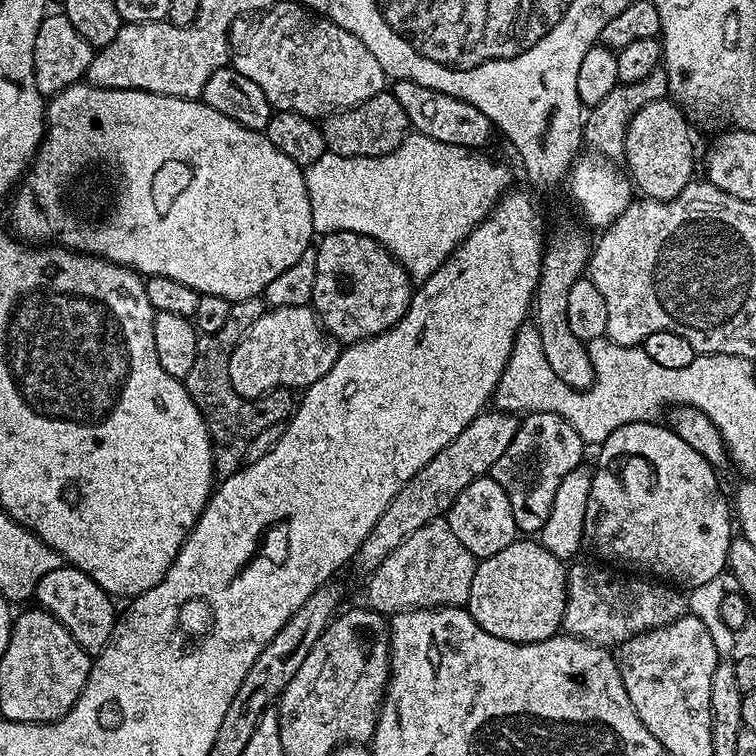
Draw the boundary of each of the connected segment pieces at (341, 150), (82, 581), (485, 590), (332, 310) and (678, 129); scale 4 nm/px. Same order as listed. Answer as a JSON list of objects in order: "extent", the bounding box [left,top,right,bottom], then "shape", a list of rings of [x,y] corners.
[{"extent":[320,90,410,158],"shape":[[[385,90],[374,94],[366,102],[341,112],[331,112],[323,117],[320,129],[324,135],[324,146],[327,151],[342,154],[342,158],[370,158],[390,154],[408,137],[410,125],[406,110],[394,98],[391,91]]]},{"extent":[34,566,118,658],"shape":[[[61,566],[58,570],[50,570],[42,582],[38,582],[34,593],[34,600],[44,611],[49,612],[86,650],[88,655],[95,658],[99,656],[102,649],[110,642],[112,632],[116,629],[118,619],[118,608],[115,608],[113,597],[108,595],[94,578],[87,576],[82,570],[71,566]]]},{"extent":[466,538,567,644],"shape":[[[517,538],[498,554],[490,554],[477,563],[466,607],[486,634],[515,644],[533,644],[561,631],[567,597],[565,561],[550,554],[535,539]]]},{"extent":[311,232,414,345],"shape":[[[329,232],[319,237],[316,249],[316,277],[311,307],[320,318],[321,325],[333,340],[341,345],[357,344],[371,336],[382,334],[408,313],[414,281],[407,270],[374,238],[353,232]]]},{"extent":[623,98,696,200],"shape":[[[668,98],[650,102],[634,114],[626,134],[623,163],[628,164],[627,175],[641,197],[650,200],[673,200],[678,198],[678,194],[682,194],[682,190],[686,190],[688,184],[693,183],[695,176],[692,175],[696,172],[696,148],[692,145],[692,132],[688,129],[687,119],[689,120],[689,117],[684,109]]]}]

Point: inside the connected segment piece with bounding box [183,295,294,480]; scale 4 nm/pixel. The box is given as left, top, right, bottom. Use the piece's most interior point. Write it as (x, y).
(233, 421)

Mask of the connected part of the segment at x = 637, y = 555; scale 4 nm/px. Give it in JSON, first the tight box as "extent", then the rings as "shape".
{"extent":[584,420,734,590],"shape":[[[643,420],[618,426],[618,430],[599,445],[600,457],[592,472],[584,534],[590,548],[592,544],[593,550],[601,556],[601,561],[644,578],[655,578],[680,590],[691,590],[702,586],[702,582],[710,582],[710,578],[718,578],[718,574],[728,568],[734,512],[729,497],[727,500],[720,489],[717,469],[702,458],[694,446],[678,438],[671,427],[664,425],[663,428],[662,425]]]}

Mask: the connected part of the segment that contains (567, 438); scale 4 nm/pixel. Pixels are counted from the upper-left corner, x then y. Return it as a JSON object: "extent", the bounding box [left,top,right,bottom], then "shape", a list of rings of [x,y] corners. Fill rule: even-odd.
{"extent":[490,412,586,534],"shape":[[[530,412],[521,419],[514,442],[494,462],[490,473],[491,483],[502,486],[504,499],[510,502],[512,522],[521,533],[539,534],[546,526],[558,485],[570,470],[581,467],[584,451],[586,445],[578,430],[556,412]]]}

